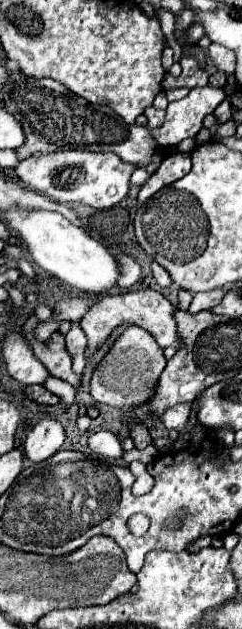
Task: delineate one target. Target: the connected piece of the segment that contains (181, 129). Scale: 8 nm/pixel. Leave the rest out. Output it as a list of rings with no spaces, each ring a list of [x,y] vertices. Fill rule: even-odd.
[[[205,85],[191,89],[187,97],[169,103],[167,119],[163,127],[153,131],[153,137],[161,147],[177,145],[187,137],[195,137],[203,127],[205,115],[213,113],[223,99],[225,91],[221,87]]]

